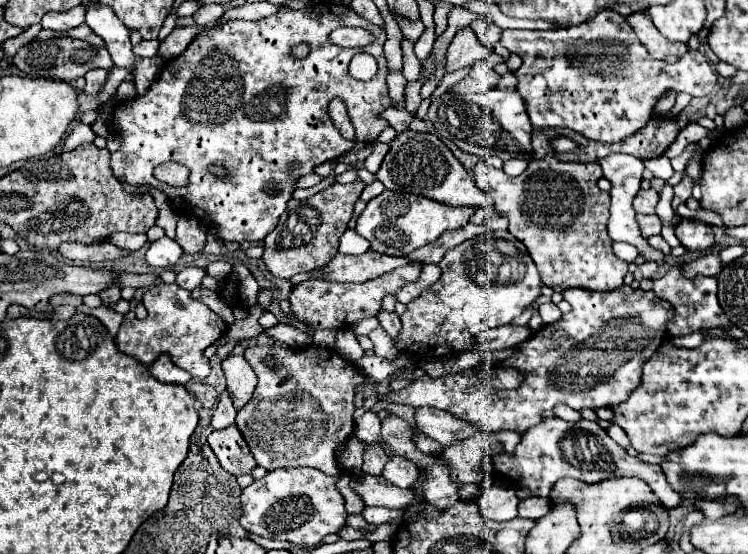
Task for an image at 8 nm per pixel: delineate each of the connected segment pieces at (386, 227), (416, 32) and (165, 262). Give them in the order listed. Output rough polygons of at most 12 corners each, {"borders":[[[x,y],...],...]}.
{"borders":[[[384,191],[356,233],[384,255],[408,255],[460,229],[472,207]],[[422,21],[402,23],[404,39],[416,43],[424,33]],[[174,239],[150,243],[146,261],[152,267],[172,267],[182,255]]]}

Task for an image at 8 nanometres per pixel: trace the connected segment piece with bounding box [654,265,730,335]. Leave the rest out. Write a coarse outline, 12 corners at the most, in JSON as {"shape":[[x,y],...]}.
{"shape":[[680,265],[654,281],[670,301],[668,335],[730,325],[716,277],[684,279]]}

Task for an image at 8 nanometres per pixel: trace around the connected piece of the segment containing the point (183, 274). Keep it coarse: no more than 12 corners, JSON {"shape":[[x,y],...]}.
{"shape":[[186,267],[176,275],[176,283],[186,291],[200,287],[206,271]]}

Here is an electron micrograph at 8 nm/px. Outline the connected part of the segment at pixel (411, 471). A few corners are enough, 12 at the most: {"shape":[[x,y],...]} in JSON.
{"shape":[[389,457],[382,477],[410,489],[420,469],[404,457]]}

